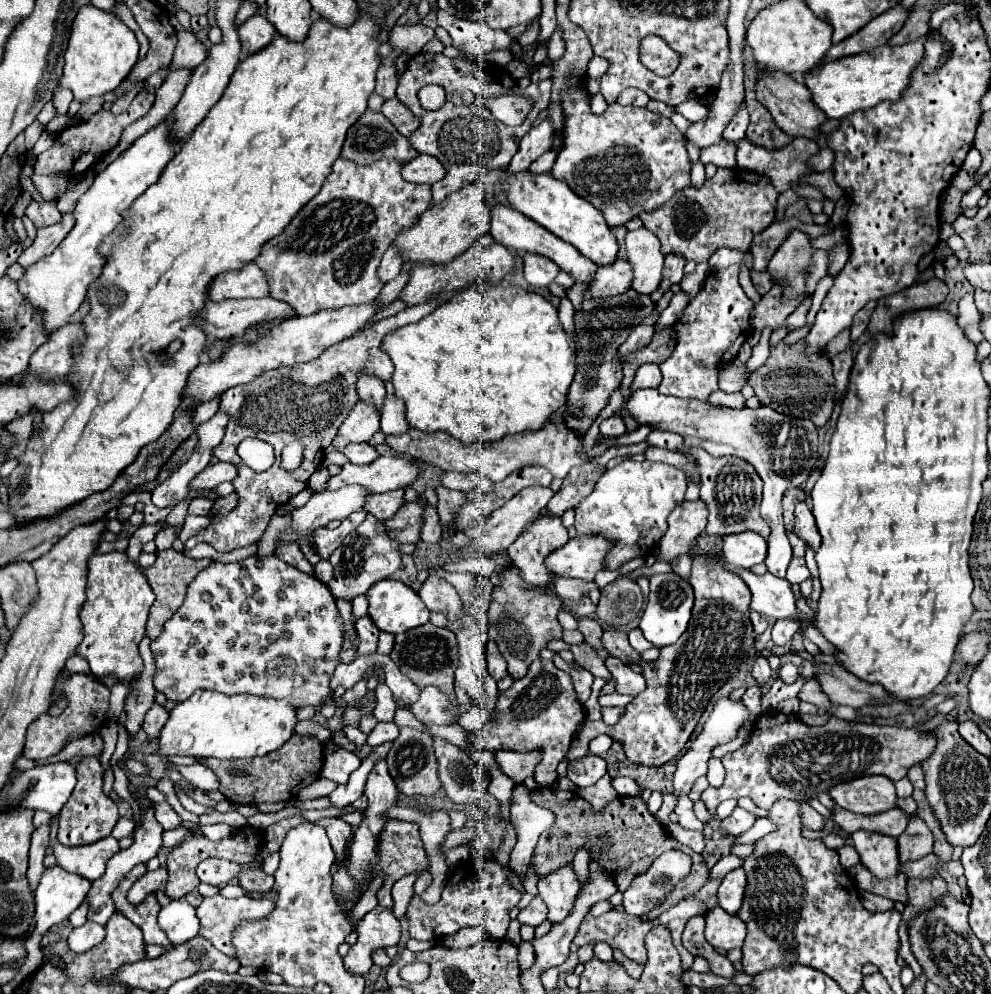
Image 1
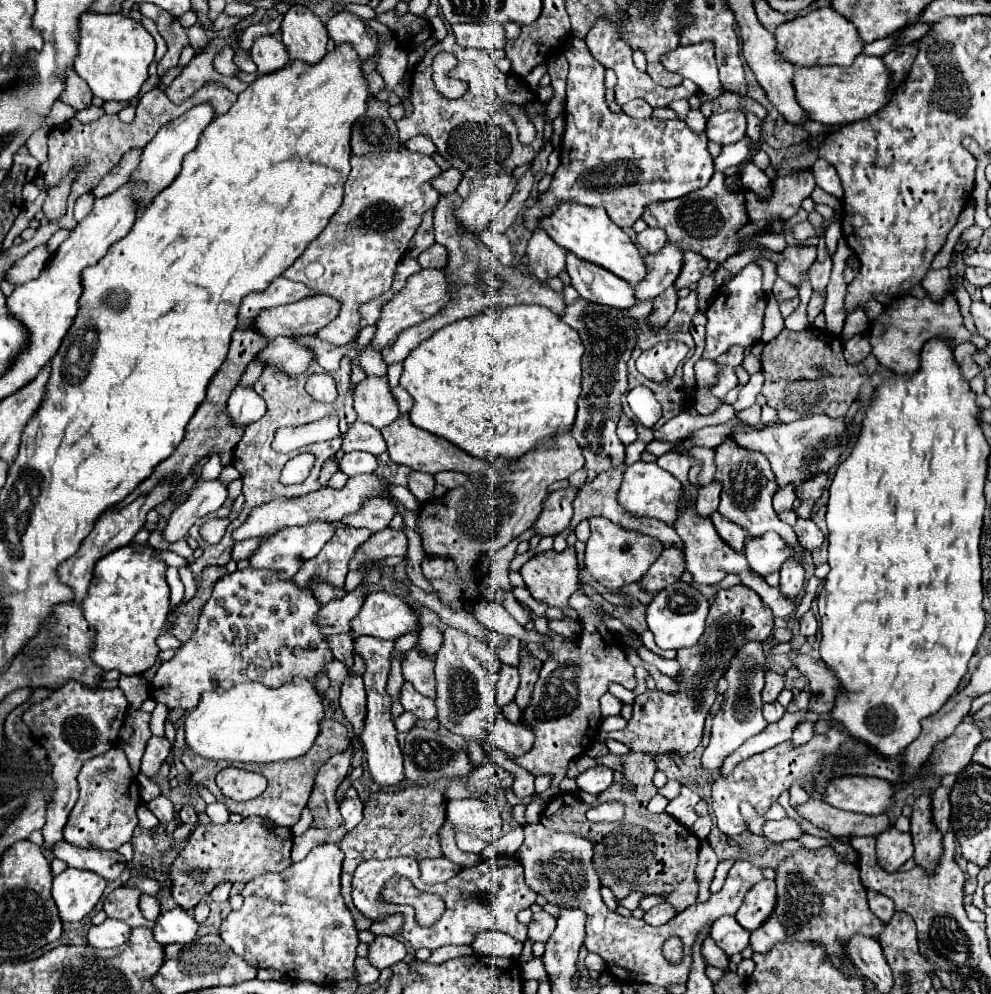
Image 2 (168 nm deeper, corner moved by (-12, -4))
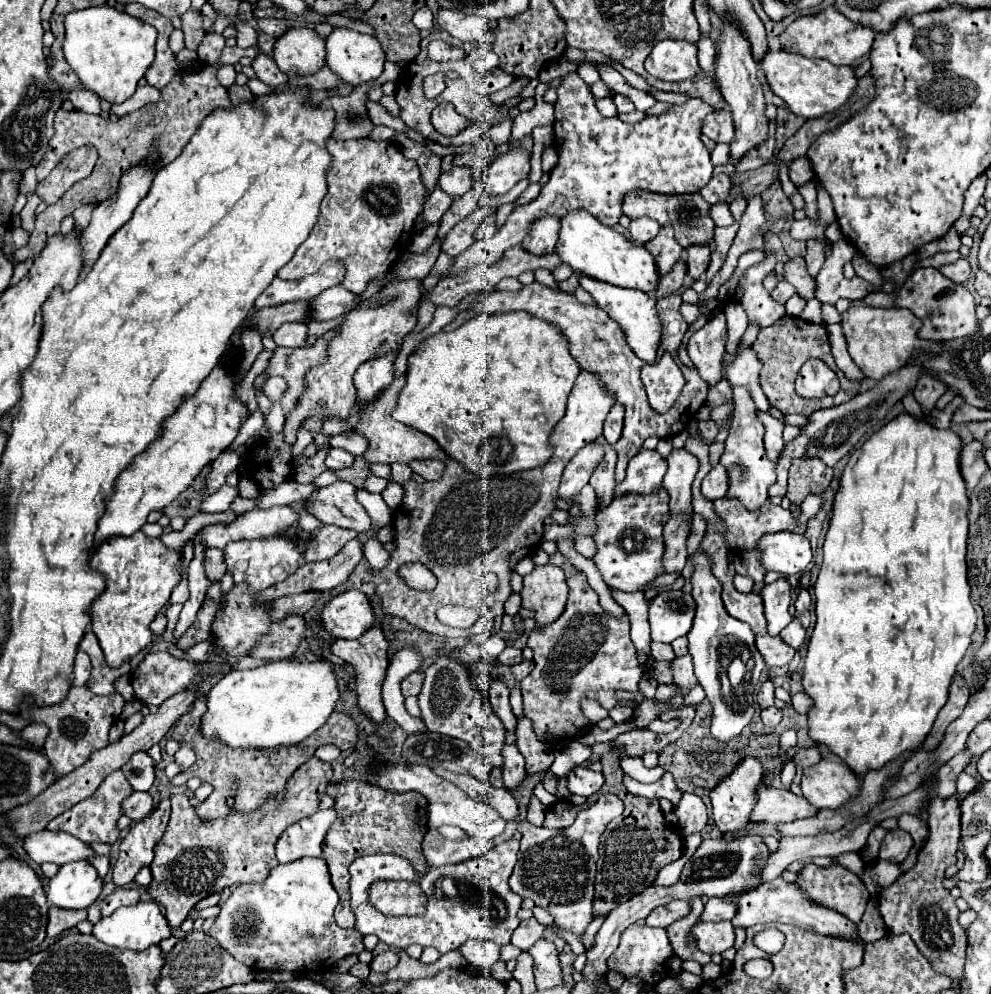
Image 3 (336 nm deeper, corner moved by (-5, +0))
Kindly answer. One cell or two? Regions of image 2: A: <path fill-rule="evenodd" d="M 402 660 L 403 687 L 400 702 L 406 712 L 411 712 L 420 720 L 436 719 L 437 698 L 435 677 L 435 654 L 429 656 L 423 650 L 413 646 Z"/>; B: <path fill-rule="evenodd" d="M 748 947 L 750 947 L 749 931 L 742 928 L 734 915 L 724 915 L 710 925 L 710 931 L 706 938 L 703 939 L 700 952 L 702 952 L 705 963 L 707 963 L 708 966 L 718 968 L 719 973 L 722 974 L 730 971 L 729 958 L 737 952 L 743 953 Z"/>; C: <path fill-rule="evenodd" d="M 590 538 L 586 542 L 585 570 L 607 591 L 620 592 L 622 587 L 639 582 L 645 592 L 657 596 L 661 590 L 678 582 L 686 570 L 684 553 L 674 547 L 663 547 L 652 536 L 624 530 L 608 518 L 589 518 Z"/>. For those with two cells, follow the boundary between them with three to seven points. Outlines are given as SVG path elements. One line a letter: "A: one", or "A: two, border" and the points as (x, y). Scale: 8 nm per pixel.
A: two, border (404, 680), (406, 679), (419, 692), (433, 699)
B: two, border (707, 935), (719, 946), (730, 956)
C: two, border (664, 547), (662, 552), (640, 577), (639, 582)

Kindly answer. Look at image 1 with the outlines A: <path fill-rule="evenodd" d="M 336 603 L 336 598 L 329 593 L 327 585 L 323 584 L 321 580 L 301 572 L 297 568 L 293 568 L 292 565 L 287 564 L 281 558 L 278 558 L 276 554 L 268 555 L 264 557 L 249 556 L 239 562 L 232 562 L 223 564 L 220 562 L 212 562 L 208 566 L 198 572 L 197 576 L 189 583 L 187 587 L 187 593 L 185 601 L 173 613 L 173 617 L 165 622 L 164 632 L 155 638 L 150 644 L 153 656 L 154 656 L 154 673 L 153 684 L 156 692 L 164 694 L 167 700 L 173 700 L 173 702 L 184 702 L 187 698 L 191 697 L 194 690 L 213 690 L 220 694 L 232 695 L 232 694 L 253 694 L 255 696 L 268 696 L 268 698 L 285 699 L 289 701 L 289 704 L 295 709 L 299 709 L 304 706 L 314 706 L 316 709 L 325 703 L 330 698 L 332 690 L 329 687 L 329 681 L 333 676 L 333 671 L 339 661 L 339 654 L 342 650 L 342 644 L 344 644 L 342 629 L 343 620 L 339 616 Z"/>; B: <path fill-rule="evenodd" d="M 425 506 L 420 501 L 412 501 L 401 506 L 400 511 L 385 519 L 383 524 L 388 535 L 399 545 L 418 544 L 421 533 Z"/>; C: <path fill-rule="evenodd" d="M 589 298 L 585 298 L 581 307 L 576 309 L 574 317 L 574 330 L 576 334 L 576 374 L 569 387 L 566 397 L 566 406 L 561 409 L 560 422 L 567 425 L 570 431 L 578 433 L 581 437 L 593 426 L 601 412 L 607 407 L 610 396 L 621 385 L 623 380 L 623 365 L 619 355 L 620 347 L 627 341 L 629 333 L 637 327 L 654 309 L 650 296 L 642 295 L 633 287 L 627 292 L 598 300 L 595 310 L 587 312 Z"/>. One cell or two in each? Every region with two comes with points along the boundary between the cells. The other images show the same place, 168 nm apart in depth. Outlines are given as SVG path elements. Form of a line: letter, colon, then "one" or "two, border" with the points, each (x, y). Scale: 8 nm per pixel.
A: one
B: one
C: one

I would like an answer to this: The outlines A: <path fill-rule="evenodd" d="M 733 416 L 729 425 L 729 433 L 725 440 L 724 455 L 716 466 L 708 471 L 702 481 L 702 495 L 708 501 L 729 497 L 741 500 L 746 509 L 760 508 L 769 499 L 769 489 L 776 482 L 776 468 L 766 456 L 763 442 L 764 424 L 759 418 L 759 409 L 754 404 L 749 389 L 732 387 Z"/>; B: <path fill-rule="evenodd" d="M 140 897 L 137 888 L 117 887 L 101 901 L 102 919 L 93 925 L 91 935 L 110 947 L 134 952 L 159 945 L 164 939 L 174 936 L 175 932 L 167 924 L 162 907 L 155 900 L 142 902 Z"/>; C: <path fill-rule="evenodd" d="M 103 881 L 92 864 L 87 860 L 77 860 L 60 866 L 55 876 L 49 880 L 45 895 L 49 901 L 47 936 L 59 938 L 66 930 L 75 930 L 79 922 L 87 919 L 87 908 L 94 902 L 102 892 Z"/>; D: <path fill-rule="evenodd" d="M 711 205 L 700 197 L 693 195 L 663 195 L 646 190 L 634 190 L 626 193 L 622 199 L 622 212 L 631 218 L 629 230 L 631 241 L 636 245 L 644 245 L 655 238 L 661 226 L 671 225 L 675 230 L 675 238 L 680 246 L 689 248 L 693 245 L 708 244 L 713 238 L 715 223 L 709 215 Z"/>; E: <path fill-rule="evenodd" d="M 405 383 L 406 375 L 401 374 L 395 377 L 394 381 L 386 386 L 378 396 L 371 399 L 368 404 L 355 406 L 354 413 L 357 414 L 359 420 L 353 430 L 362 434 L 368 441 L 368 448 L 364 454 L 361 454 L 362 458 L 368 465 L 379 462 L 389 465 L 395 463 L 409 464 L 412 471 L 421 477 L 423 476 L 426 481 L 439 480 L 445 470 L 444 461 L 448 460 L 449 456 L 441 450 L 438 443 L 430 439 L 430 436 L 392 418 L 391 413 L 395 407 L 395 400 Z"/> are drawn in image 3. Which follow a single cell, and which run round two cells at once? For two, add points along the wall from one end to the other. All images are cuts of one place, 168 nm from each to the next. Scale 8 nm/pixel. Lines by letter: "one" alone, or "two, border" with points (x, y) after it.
A: two, border (718, 463), (727, 471), (729, 481), (727, 496)
B: two, border (141, 901), (118, 907), (110, 915), (102, 917)
C: two, border (50, 905), (68, 910), (86, 909)
D: two, border (631, 220), (635, 217), (646, 216), (655, 219), (661, 225)
E: two, border (443, 461), (436, 458), (414, 459), (409, 464)

